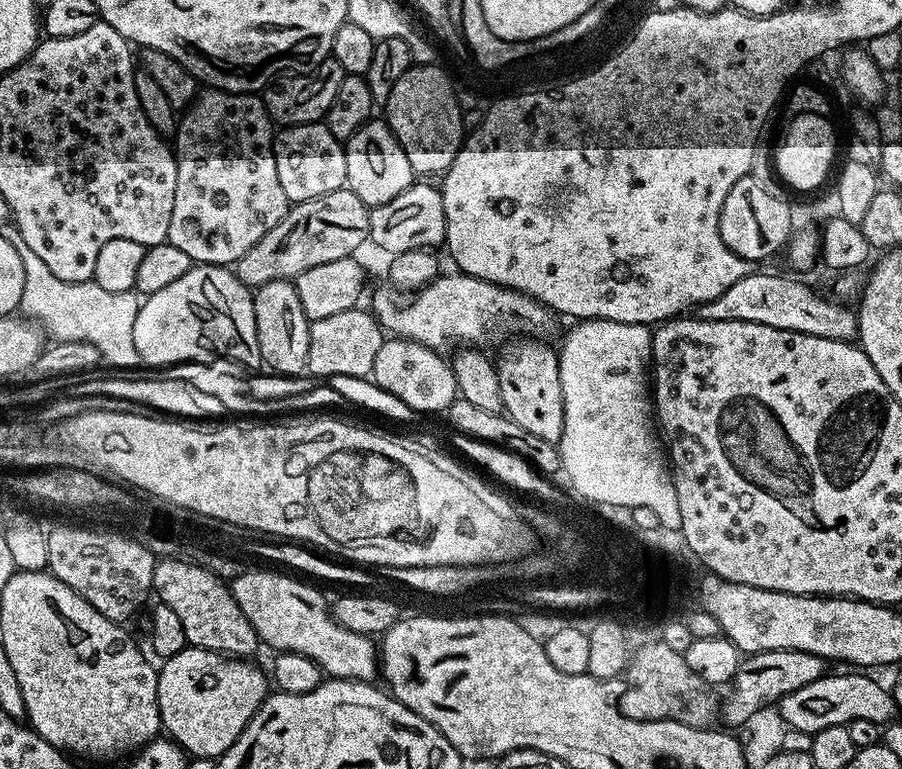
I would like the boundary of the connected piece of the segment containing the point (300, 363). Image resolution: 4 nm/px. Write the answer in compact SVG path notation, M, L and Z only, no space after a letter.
M291 279L266 282L255 289L254 322L258 334L260 359L273 373L303 377L308 366L308 320Z

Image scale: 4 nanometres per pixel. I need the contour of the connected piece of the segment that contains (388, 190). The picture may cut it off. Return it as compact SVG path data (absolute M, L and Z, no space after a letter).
M369 118L346 141L346 147L344 149L344 153L346 154L346 178L348 179L346 186L351 192L358 194L358 198L362 198L362 202L369 210L382 206L394 198L398 198L398 194L402 194L414 183L414 173L410 166L410 158L406 158L406 150L402 150L398 138L392 133L392 129L388 127L387 123L383 119L376 119Z

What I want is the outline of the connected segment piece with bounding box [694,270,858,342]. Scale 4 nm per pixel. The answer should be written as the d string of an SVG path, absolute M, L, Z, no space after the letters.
M753 270L746 278L741 278L705 304L694 308L697 320L710 322L726 322L727 320L745 320L758 322L762 326L774 326L778 330L794 330L802 334L810 334L818 338L834 338L835 340L855 341L858 336L856 327L856 312L847 303L839 299L827 300L819 296L812 288L791 280L788 276L775 276L772 272Z

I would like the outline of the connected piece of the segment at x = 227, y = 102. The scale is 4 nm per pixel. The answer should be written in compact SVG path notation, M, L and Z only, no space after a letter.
M204 91L179 117L174 133L178 186L174 190L174 214L170 214L167 243L190 254L195 263L232 266L250 246L266 238L266 234L282 222L290 201L286 198L286 190L282 190L282 182L278 182L278 166L272 149L274 124L264 108L263 99L256 94Z

